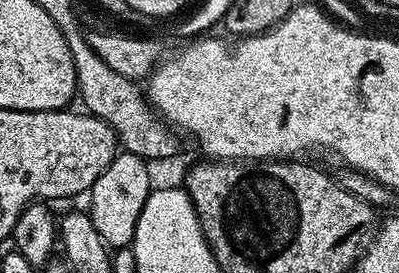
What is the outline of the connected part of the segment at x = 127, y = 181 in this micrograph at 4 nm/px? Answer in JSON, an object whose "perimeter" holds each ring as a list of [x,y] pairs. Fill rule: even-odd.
{"perimeter":[[[126,152],[116,153],[115,158],[97,176],[89,191],[91,207],[89,213],[97,232],[111,248],[127,248],[132,245],[137,228],[137,220],[141,216],[141,208],[145,204],[147,195],[153,189],[151,174],[147,171],[148,163],[136,154]]]}

